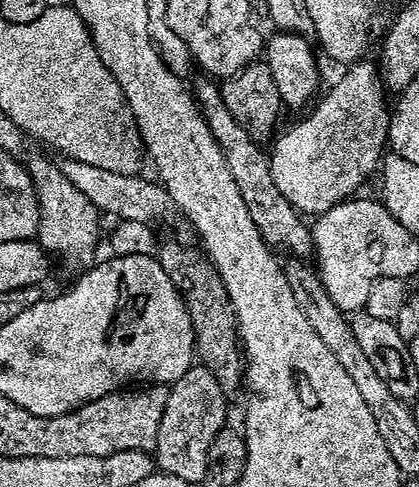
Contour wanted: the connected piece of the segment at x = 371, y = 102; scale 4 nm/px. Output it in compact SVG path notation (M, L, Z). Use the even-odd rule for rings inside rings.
M368 62L349 66L345 70L348 72L337 81L336 91L330 92L328 99L321 98L320 107L313 106L307 112L309 115L297 127L290 128L280 140L277 138L271 144L274 185L278 185L278 193L282 193L282 197L286 197L286 201L290 201L290 205L296 208L301 216L321 215L326 213L326 209L344 202L345 199L353 198L359 192L356 190L367 181L368 174L372 170L373 174L381 166L388 142L390 103L384 100L386 88L383 78L378 74L377 64Z

